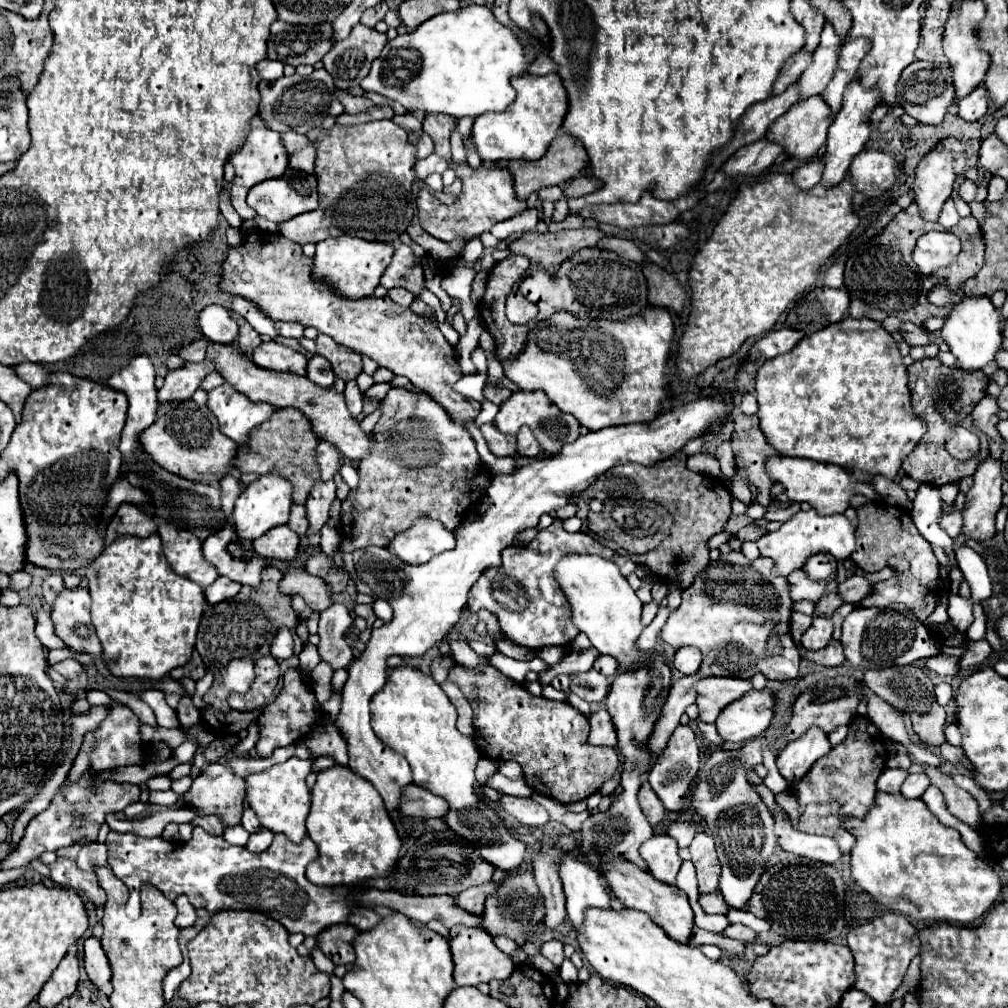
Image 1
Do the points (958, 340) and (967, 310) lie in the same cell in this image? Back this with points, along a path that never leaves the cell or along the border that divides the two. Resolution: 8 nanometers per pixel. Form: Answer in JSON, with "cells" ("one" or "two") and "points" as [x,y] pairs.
{"cells":"one","points":[[953,334]]}

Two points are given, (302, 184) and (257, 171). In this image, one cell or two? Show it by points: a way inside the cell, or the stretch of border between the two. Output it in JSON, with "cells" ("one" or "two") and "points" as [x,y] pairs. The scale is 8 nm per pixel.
{"cells":"two","points":[[256,215],[255,210],[252,210],[252,207],[249,207],[246,202],[249,189],[253,185],[261,183],[261,181],[280,177],[289,166]]}

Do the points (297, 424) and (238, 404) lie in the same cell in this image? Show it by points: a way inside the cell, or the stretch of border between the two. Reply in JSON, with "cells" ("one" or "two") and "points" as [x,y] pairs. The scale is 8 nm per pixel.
{"cells":"two","points":[[238,446],[243,446],[245,443],[250,442],[252,432],[257,430],[257,427],[262,426],[263,423],[269,421],[276,410]]}

